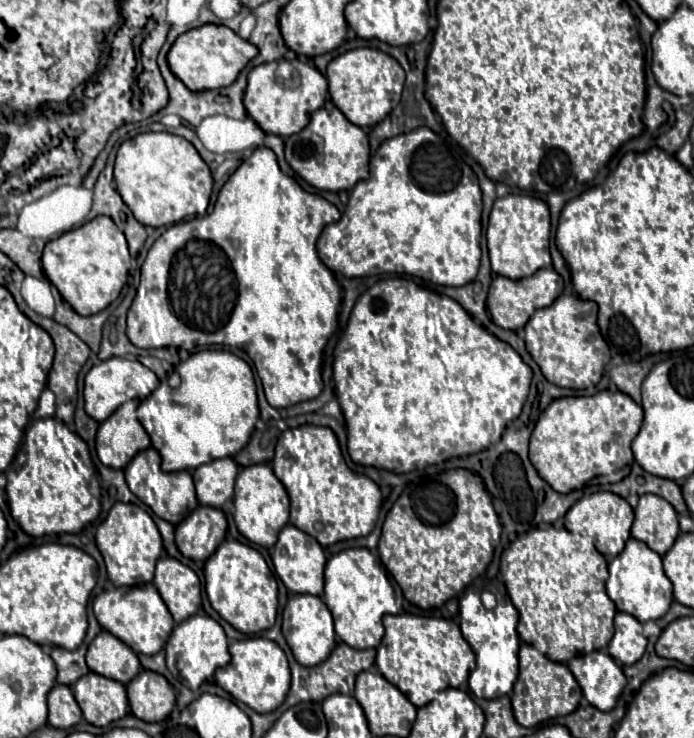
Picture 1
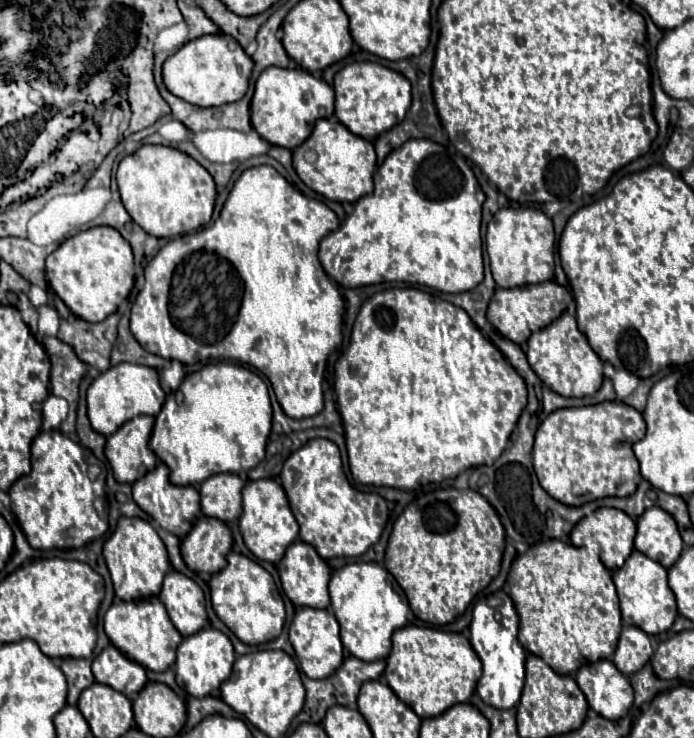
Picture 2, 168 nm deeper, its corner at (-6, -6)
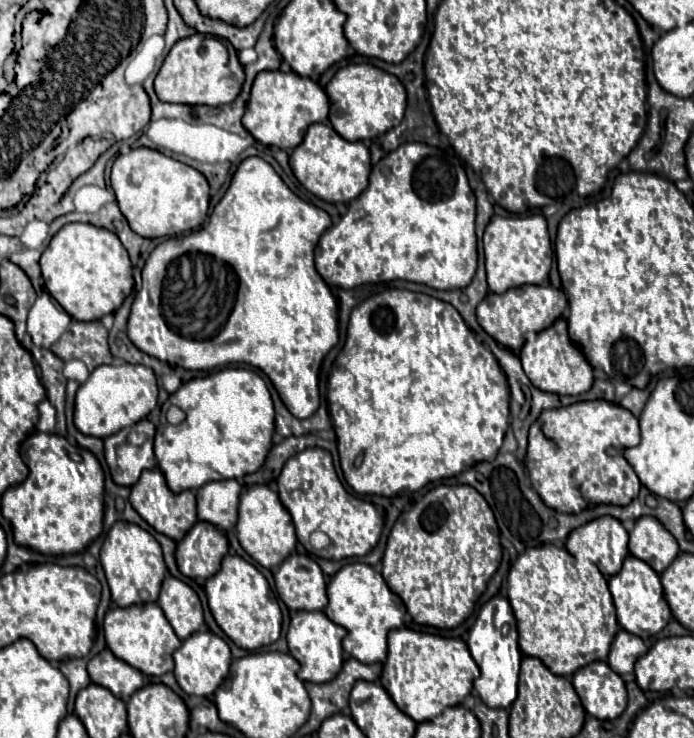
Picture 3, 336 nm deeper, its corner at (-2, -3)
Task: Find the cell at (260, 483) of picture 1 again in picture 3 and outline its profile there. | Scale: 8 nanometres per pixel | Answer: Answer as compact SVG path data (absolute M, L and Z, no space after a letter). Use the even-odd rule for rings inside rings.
M252 485L242 491L236 533L242 549L266 569L276 569L296 549L296 533L290 513L282 507L278 495L266 485Z

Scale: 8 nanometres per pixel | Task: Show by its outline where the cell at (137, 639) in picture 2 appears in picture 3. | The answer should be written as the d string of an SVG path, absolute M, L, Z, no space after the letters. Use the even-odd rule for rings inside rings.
M156 603L146 605L132 605L132 607L112 607L104 617L104 633L106 645L120 661L136 667L142 675L164 675L174 669L172 653L182 645L176 637L174 629L170 627L164 611Z

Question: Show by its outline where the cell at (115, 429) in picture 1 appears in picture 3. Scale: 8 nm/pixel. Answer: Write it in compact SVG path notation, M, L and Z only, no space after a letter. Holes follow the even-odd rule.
M142 419L130 429L122 429L104 439L104 455L116 485L132 487L144 469L156 467L154 455L156 427Z

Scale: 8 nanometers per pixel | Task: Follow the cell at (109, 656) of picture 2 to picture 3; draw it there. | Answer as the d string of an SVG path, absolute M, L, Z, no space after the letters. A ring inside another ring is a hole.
M108 649L100 651L88 661L88 675L92 683L106 687L112 691L120 701L128 701L134 691L144 685L142 673L128 663L116 659Z

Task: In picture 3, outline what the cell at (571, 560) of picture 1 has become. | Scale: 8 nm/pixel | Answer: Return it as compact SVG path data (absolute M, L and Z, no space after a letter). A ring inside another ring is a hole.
M550 543L526 549L522 555L518 555L508 573L508 601L518 621L520 651L524 655L540 659L554 675L570 677L586 663L604 661L610 651L612 639L620 629L608 583L598 567L590 561L584 561L578 569L576 559L566 549L558 549Z

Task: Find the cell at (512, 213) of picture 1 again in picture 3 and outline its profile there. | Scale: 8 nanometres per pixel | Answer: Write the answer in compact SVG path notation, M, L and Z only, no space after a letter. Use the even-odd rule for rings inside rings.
M494 215L484 231L484 255L488 287L494 293L504 293L522 285L548 283L548 271L552 265L552 243L544 215L528 217L498 217Z

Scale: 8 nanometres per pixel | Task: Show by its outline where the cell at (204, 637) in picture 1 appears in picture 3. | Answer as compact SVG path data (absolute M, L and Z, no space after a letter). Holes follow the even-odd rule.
M206 631L206 633L194 633L186 641L182 641L182 647L174 651L173 659L176 663L173 673L176 675L178 685L182 687L182 691L188 695L210 697L210 695L214 695L214 691L220 687L220 683L228 675L232 655L230 655L230 649L224 639Z

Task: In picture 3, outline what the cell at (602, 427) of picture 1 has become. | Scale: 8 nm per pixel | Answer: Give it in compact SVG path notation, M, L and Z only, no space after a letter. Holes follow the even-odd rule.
M580 401L540 413L530 427L526 469L544 505L558 513L580 513L602 503L628 505L640 491L640 479L622 451L638 443L638 419L630 411L608 401ZM610 447L620 453L608 455Z

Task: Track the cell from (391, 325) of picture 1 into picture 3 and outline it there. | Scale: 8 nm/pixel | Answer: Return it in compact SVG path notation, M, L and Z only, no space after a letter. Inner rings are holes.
M390 289L384 291L362 305L358 305L352 315L350 315L350 325L348 325L348 343L344 343L340 355L336 357L328 381L328 411L332 417L332 425L336 431L336 441L338 441L338 453L340 453L340 467L344 473L346 483L360 495L382 495L382 497L394 497L400 493L412 493L422 489L424 485L440 479L454 477L472 465L480 461L490 461L496 457L504 433L508 429L508 401L510 401L510 391L506 383L506 375L502 373L498 361L494 359L492 351L476 339L476 335L466 327L464 319L458 315L450 303L438 301L430 295L424 293L412 293L406 289Z

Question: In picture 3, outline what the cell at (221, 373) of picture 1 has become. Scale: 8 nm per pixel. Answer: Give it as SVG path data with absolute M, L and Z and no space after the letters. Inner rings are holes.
M222 369L216 373L210 373L206 377L192 379L184 383L164 405L164 413L170 405L180 407L186 413L186 419L180 425L170 425L162 417L162 423L156 429L154 439L154 453L158 459L158 467L166 477L168 487L174 493L186 491L186 489L198 489L204 483L210 481L222 481L222 479L240 479L248 473L258 471L272 447L272 435L274 435L274 405L270 399L270 391L264 383L264 379L250 371L250 369Z

